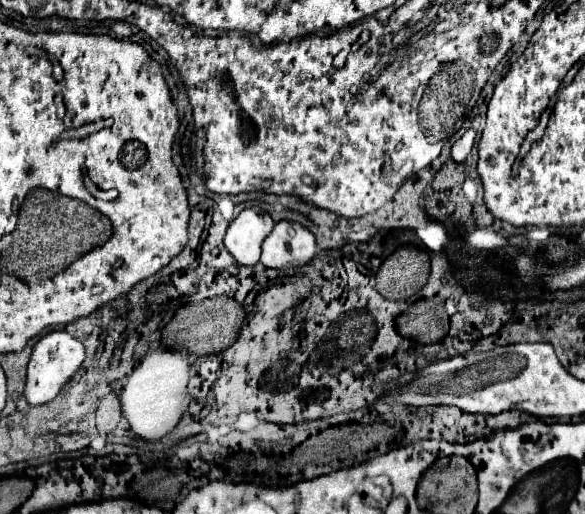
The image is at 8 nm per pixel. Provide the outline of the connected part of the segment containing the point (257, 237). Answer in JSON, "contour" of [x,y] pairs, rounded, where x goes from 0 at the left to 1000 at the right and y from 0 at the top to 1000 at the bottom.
{"contour":[[[429,403],[409,414],[391,438],[385,457],[385,481],[409,516],[439,516],[446,500],[446,473],[463,453],[470,430],[443,403]]]}

